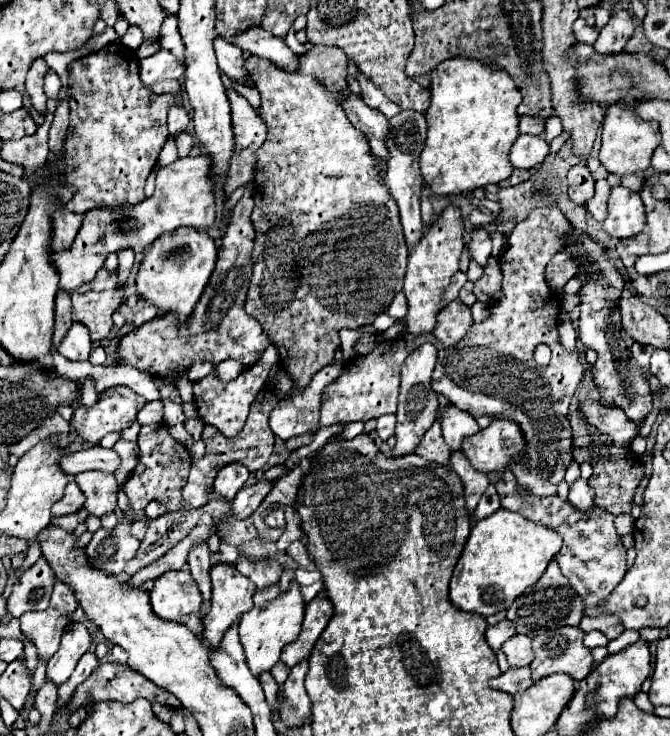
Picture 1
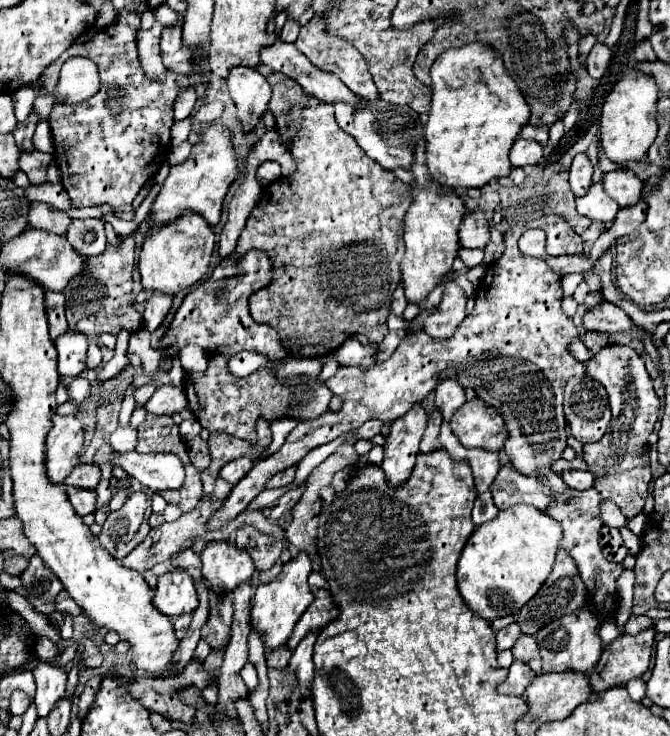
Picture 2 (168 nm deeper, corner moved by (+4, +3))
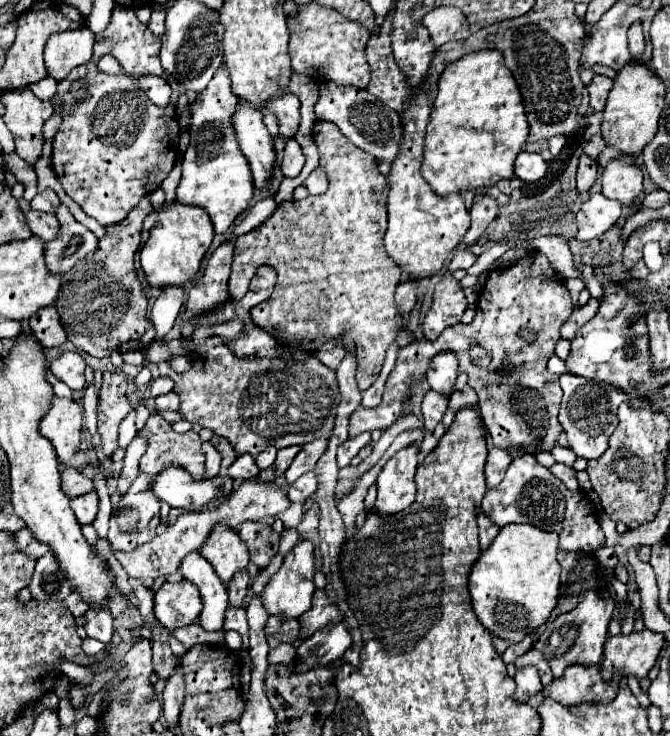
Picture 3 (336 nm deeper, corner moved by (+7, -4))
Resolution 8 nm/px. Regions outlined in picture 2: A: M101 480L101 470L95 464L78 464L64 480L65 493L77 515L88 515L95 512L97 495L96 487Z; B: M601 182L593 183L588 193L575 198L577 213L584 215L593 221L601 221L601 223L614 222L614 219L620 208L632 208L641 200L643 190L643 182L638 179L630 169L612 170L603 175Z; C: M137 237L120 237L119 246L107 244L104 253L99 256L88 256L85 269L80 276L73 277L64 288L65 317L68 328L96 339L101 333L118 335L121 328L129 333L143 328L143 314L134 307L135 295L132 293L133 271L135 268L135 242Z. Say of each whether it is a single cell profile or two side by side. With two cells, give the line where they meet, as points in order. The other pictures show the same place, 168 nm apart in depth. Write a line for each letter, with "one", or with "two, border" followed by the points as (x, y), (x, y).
A: two, border (66, 486), (70, 485), (94, 490)
B: two, border (602, 182), (602, 188), (606, 195), (621, 207)
C: one

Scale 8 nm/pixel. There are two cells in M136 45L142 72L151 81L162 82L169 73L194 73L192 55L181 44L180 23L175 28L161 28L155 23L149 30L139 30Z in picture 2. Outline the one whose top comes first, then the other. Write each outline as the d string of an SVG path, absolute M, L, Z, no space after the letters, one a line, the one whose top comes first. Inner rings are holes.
M155 23L149 30L139 30L136 40L142 72L149 80L157 83L167 79L167 74L170 73L163 65L160 55L162 30L161 24Z
M180 23L175 28L163 28L159 48L162 63L170 73L184 76L194 73L192 55L181 44Z

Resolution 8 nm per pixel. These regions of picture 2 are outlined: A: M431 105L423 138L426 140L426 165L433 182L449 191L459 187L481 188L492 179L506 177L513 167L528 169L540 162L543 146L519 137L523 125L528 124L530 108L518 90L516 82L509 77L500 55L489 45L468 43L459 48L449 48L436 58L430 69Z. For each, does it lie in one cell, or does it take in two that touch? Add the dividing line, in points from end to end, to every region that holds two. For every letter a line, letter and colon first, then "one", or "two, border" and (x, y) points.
A: two, border (518, 136), (513, 141), (508, 152), (508, 160), (512, 167)

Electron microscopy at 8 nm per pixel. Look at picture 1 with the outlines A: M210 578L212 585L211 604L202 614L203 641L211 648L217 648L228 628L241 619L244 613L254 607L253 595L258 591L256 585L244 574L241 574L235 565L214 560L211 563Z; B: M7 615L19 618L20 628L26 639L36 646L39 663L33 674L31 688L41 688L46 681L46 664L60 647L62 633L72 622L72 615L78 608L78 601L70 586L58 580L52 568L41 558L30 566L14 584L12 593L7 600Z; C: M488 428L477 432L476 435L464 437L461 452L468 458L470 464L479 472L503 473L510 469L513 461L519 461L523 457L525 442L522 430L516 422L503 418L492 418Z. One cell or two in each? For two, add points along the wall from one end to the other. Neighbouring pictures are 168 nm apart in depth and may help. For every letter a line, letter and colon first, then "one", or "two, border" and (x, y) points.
A: one
B: two, border (56, 578), (47, 607), (37, 612), (25, 612), (19, 619)
C: one

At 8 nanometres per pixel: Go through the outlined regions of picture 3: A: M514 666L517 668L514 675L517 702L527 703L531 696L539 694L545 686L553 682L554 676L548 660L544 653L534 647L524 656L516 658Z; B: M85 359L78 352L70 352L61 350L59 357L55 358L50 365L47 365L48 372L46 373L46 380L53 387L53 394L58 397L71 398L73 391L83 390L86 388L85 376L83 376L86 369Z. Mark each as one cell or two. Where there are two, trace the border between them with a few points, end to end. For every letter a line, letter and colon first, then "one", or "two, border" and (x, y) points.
A: two, border (517, 669), (532, 665), (536, 669), (543, 687)
B: two, border (48, 370), (61, 381), (73, 390)

